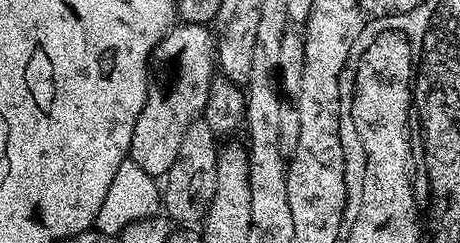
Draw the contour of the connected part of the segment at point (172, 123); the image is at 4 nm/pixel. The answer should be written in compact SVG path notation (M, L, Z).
M174 24L157 44L155 53L165 61L173 61L173 86L162 93L150 92L144 107L139 109L128 160L139 163L147 175L161 179L171 163L175 163L175 155L179 155L179 143L183 143L187 127L204 114L207 91L211 89L211 79L215 75L217 43L214 30L209 25Z

